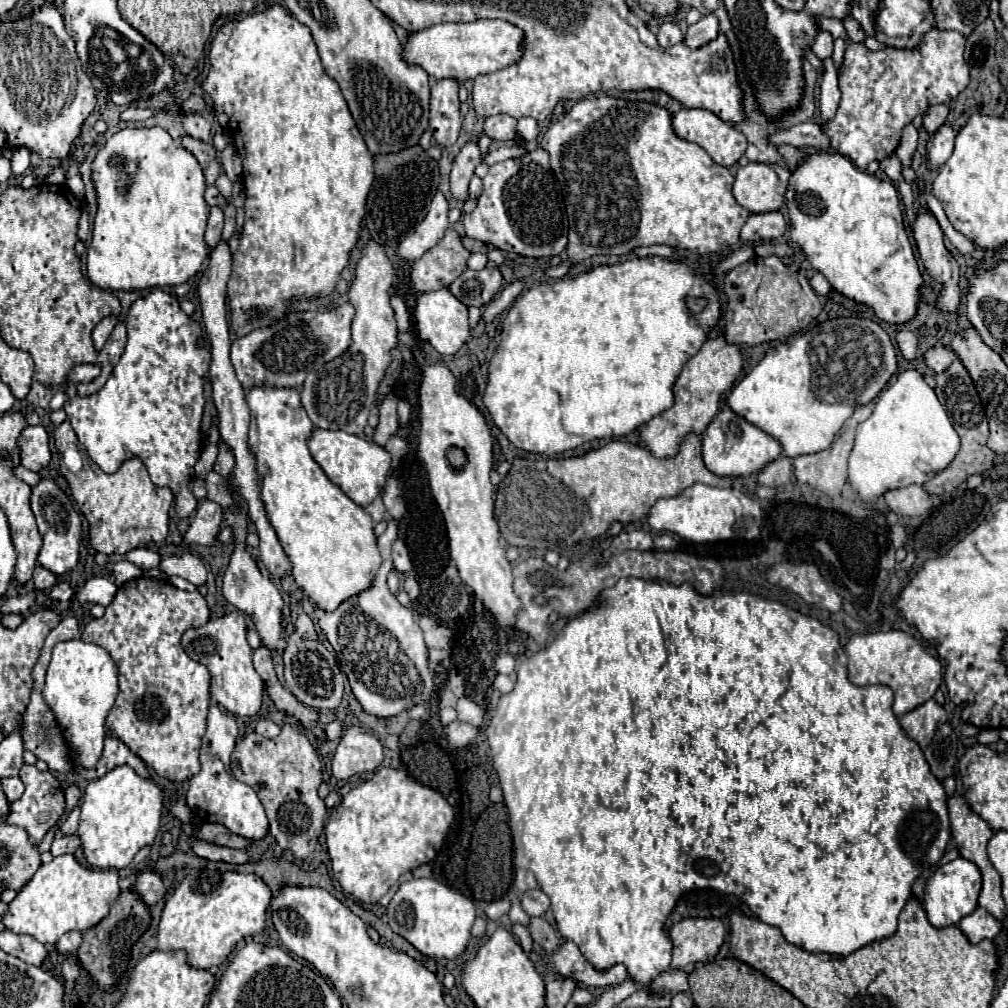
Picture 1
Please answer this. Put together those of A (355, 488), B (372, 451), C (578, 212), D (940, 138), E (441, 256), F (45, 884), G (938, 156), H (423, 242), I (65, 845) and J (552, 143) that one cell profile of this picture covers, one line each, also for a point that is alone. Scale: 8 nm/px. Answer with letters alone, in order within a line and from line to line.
A B
C J
D G
E
F
H
I

